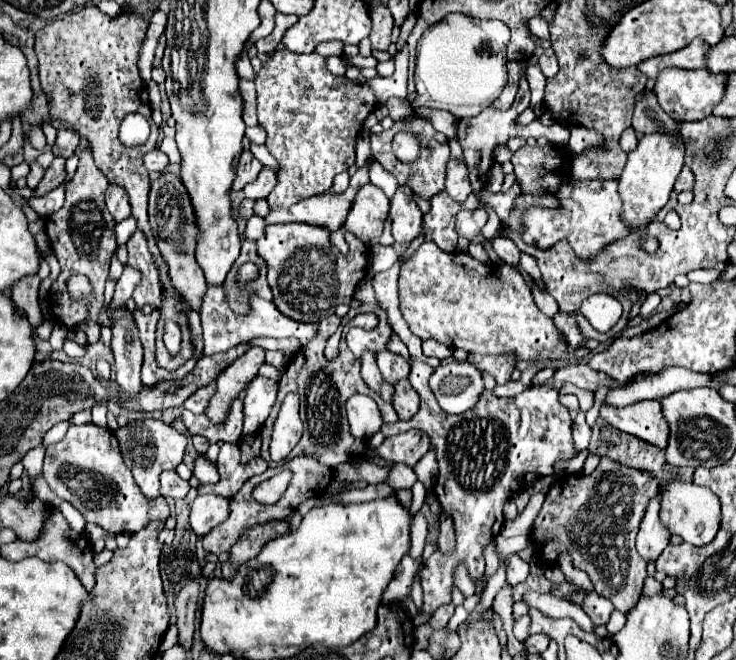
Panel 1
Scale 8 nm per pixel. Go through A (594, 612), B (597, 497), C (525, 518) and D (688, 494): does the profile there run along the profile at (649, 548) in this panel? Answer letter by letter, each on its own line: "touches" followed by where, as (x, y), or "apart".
A: apart
B: touches (638, 528)
C: apart
D: touches (659, 515)

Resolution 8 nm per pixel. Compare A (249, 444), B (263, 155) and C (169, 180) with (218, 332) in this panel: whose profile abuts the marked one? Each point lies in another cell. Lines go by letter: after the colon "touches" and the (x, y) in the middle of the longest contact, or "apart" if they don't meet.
A: apart
B: apart
C: touches (202, 296)

